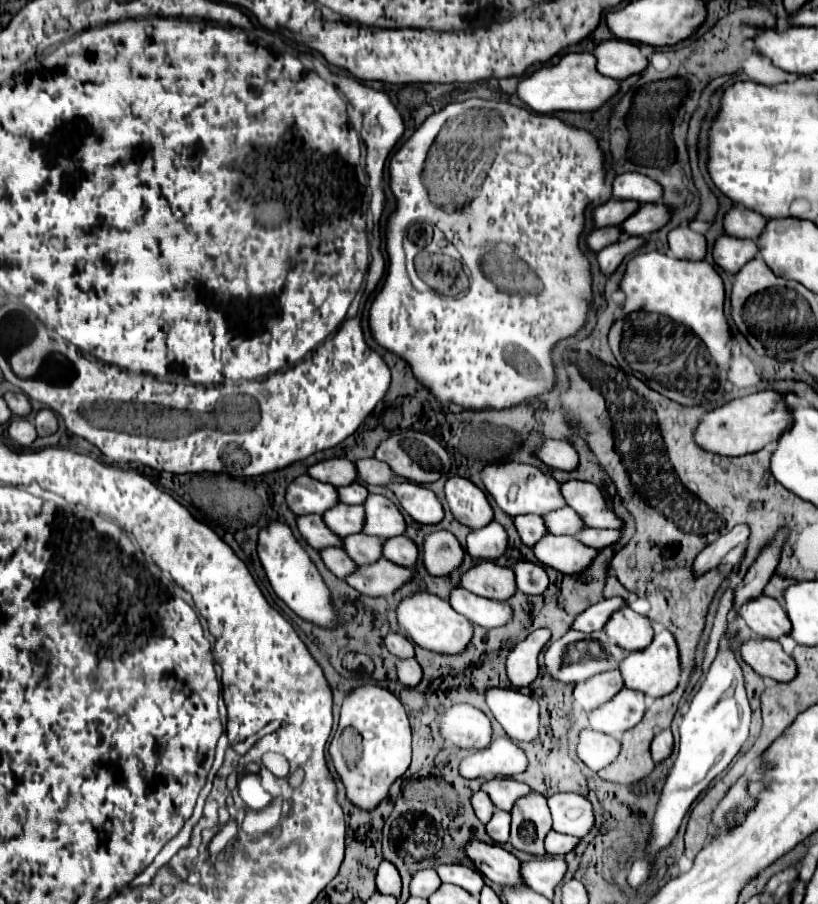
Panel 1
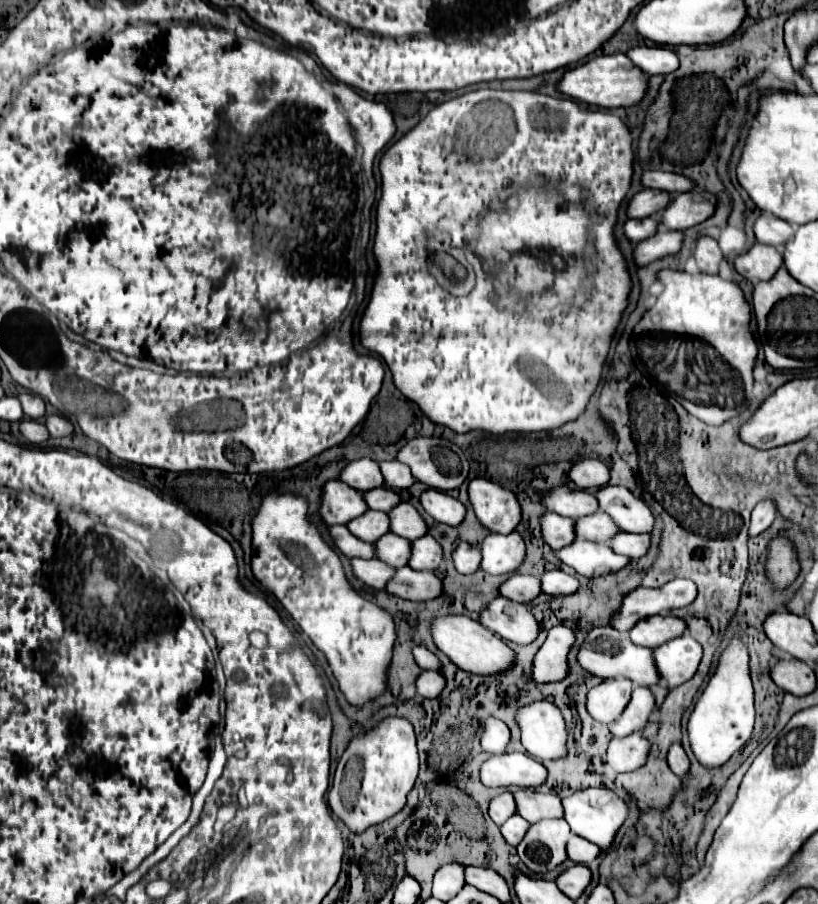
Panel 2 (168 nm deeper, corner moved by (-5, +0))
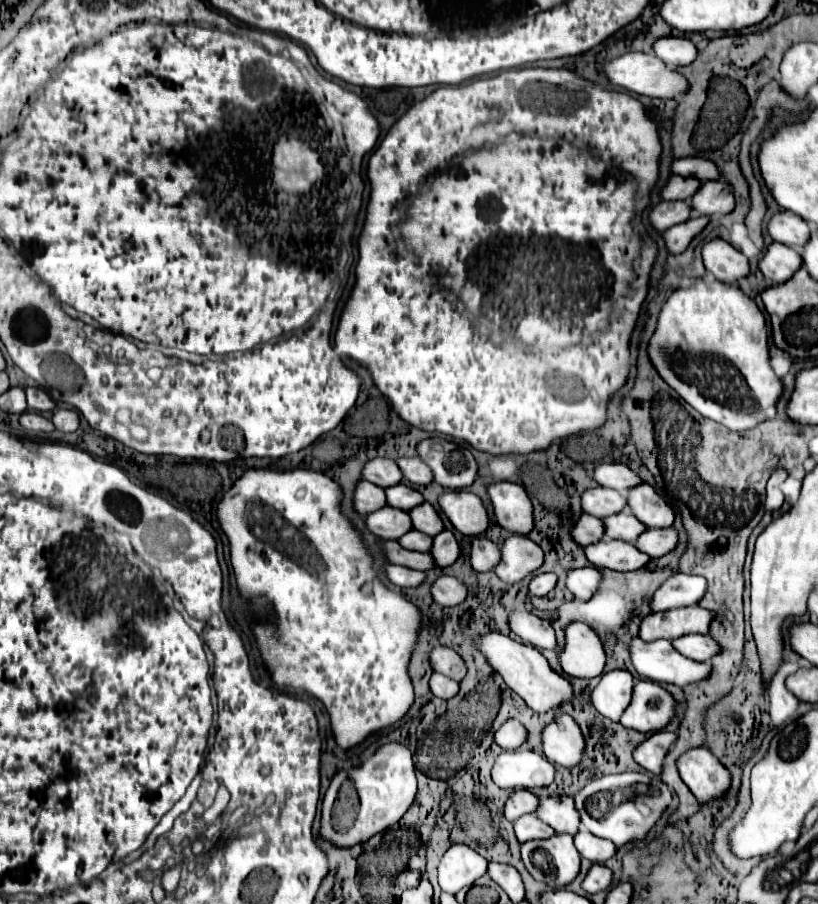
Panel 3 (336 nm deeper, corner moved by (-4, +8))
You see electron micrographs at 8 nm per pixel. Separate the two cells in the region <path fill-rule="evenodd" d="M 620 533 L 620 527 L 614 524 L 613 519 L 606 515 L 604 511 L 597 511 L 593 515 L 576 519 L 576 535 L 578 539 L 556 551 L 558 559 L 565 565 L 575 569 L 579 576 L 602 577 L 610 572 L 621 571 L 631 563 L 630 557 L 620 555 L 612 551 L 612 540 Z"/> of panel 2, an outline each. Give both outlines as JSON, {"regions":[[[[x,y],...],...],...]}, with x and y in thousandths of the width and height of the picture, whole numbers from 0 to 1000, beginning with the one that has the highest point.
{"regions":[[[[738,565],[704,574],[704,592],[713,597],[748,604],[754,590],[758,590],[758,583]]],[[[710,595],[680,610],[682,618],[703,629],[708,637],[736,638],[759,632],[771,623],[770,616],[748,610],[748,604],[724,601]]]]}

